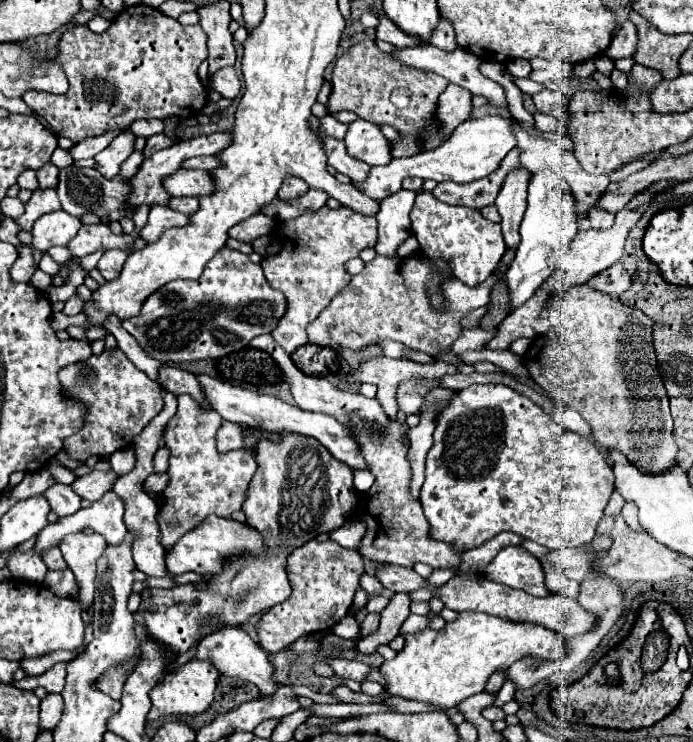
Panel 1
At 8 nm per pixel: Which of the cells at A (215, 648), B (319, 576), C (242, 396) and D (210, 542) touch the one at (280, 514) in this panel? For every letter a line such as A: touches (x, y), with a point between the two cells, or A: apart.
A: touches (215, 631)
B: touches (287, 576)
C: touches (322, 445)
D: touches (243, 554)

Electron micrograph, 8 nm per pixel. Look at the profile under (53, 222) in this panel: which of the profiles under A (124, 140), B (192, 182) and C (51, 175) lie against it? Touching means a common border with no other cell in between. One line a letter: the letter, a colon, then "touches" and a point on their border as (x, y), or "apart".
A: apart
B: apart
C: apart

